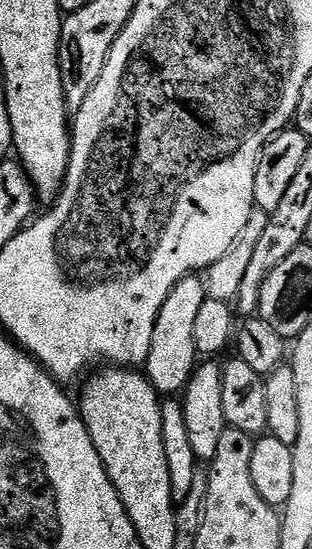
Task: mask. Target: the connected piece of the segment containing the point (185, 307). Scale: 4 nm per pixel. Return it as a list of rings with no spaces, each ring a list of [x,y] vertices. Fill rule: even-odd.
[[[188,276],[172,288],[153,328],[153,344],[145,363],[145,376],[151,387],[161,396],[178,395],[186,388],[191,373],[197,365],[197,355],[193,344],[193,327],[197,325],[197,311],[208,297],[204,279],[199,276]]]

